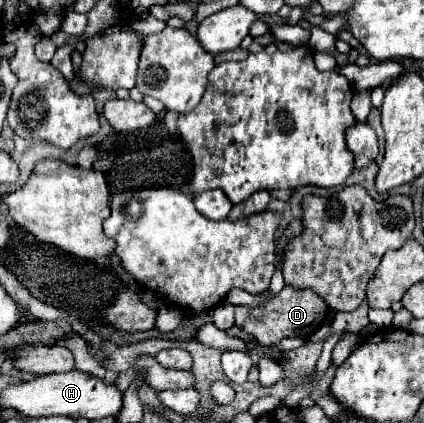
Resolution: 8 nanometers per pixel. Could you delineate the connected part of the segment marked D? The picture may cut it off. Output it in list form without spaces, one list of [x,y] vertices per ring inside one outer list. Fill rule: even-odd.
[[[284,285],[276,297],[268,297],[264,305],[238,305],[236,307],[236,325],[250,333],[260,345],[276,345],[286,337],[310,337],[328,317],[328,305],[312,289],[296,289]]]

